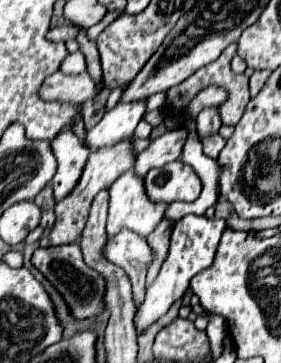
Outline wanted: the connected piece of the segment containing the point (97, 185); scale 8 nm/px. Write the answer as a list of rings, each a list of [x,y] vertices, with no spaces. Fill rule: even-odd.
[[[131,139],[129,141],[121,141],[119,145],[111,147],[111,149],[99,149],[93,151],[87,159],[87,165],[83,169],[83,175],[79,179],[79,183],[75,185],[75,189],[55,205],[55,227],[41,237],[41,247],[51,247],[51,245],[63,245],[63,243],[75,243],[81,237],[81,231],[85,229],[85,221],[87,221],[87,213],[91,209],[91,203],[95,199],[95,195],[103,189],[109,189],[111,183],[121,177],[127,169],[133,167],[135,161],[135,153],[131,151]]]

